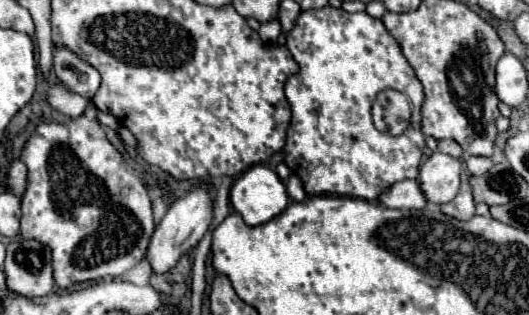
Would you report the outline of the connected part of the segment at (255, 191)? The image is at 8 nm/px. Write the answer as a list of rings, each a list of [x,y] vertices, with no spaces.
[[[253,165],[231,187],[231,207],[247,225],[261,225],[285,211],[289,195],[281,177],[267,165]]]

